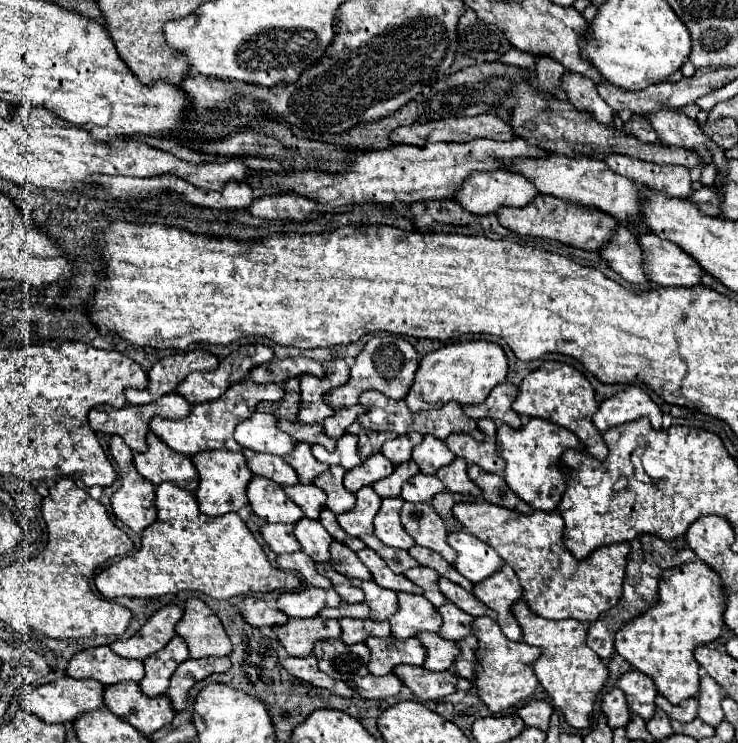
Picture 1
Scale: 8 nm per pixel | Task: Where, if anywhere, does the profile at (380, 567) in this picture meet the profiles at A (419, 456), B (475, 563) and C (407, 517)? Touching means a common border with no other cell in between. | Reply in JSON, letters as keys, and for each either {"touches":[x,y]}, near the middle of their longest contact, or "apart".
{"A":"apart","B":"apart","C":"apart"}

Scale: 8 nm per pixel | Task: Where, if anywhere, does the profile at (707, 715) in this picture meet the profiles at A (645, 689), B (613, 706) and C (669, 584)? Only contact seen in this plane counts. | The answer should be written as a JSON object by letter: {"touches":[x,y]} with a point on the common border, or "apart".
{"A":"apart","B":"apart","C":{"touches":[699,684]}}

